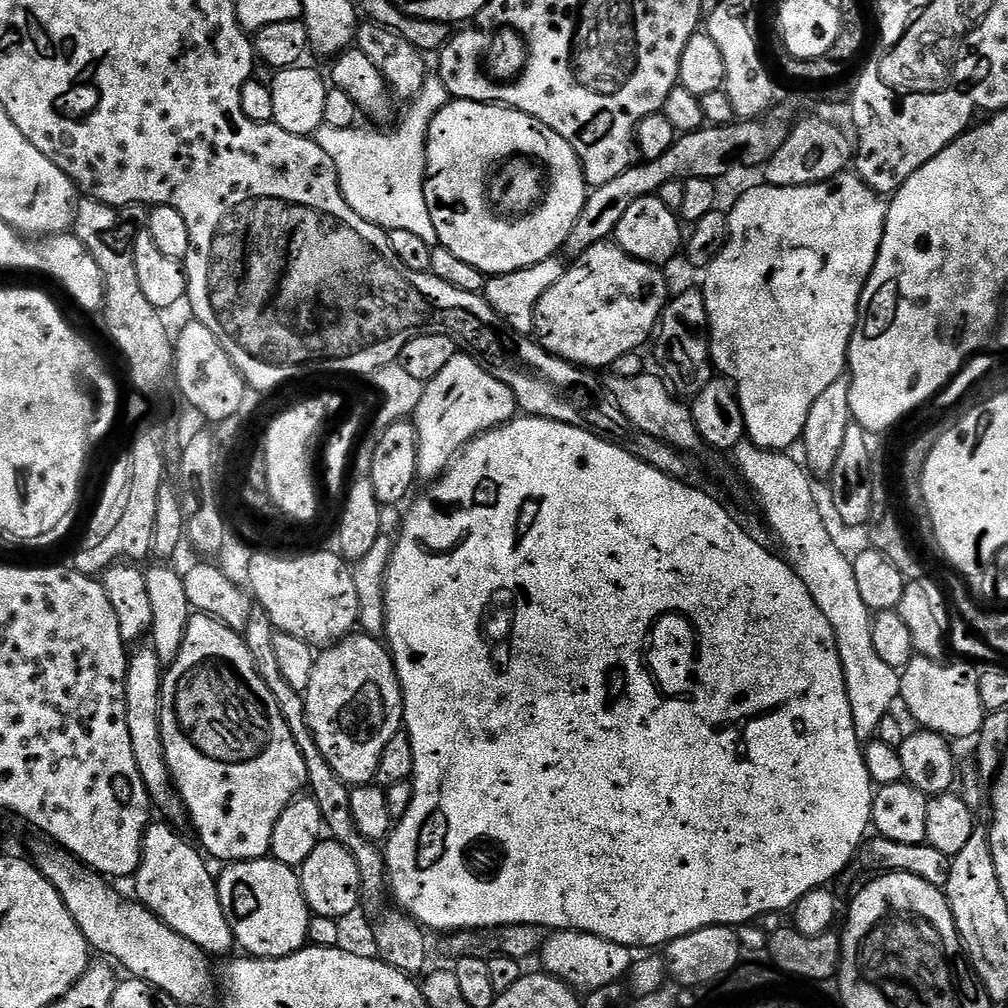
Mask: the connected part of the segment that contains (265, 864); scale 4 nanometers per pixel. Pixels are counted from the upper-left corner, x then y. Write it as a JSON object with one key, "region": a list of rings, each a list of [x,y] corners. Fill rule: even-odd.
{"region":[[[271,858],[241,860],[225,868],[228,869],[218,876],[222,910],[237,945],[241,949],[244,947],[249,957],[257,960],[282,958],[308,944],[310,909],[297,869]]]}

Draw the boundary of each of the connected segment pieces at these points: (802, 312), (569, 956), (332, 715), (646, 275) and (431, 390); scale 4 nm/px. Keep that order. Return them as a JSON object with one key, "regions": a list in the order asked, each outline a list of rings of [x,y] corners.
{"regions":[[[[845,170],[833,180],[823,180],[820,184],[807,184],[793,188],[779,188],[773,184],[761,183],[761,188],[752,188],[736,200],[736,205],[728,212],[728,241],[726,246],[714,258],[714,262],[703,273],[704,301],[708,311],[708,330],[710,347],[715,371],[727,378],[734,385],[737,400],[742,406],[742,418],[747,439],[759,448],[768,448],[772,452],[783,452],[791,449],[791,444],[804,435],[806,418],[810,415],[810,406],[814,406],[818,394],[830,386],[830,382],[841,379],[848,366],[848,347],[856,324],[860,320],[860,299],[866,282],[876,265],[876,259],[882,246],[884,223],[888,217],[885,201],[855,171]]],[[[556,930],[541,944],[538,960],[544,963],[542,968],[547,975],[556,976],[572,988],[587,994],[602,986],[621,983],[632,968],[634,952],[618,942],[610,942],[589,932]]],[[[345,636],[317,655],[314,670],[310,674],[310,686],[302,695],[308,728],[312,731],[318,750],[322,750],[322,758],[330,762],[330,770],[334,770],[340,781],[349,786],[373,783],[378,770],[378,758],[382,758],[382,749],[386,747],[386,742],[390,742],[390,738],[394,738],[396,732],[401,731],[404,723],[404,696],[400,693],[396,667],[392,665],[387,647],[374,636]]],[[[605,242],[590,246],[581,256],[575,257],[565,267],[562,278],[542,294],[536,307],[535,339],[552,356],[575,364],[577,368],[611,369],[622,354],[643,349],[643,344],[653,339],[659,325],[660,316],[668,305],[668,280],[655,264],[647,264],[630,254],[626,254],[615,242]]],[[[457,354],[435,378],[427,381],[414,417],[418,438],[418,477],[431,482],[443,476],[465,446],[491,428],[499,428],[517,415],[514,394],[474,358]]]]}

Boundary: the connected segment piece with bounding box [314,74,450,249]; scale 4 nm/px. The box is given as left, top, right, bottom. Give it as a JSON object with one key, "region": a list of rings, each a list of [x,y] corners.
{"region":[[[439,74],[425,75],[422,90],[411,97],[409,104],[412,105],[408,108],[404,125],[393,136],[385,138],[380,160],[372,160],[372,136],[363,126],[332,128],[325,123],[314,133],[318,146],[322,146],[334,162],[340,192],[359,216],[388,232],[406,230],[415,234],[433,249],[439,245],[440,239],[438,230],[434,230],[424,193],[424,180],[428,176],[428,127],[438,110],[449,102],[448,91]]]}

